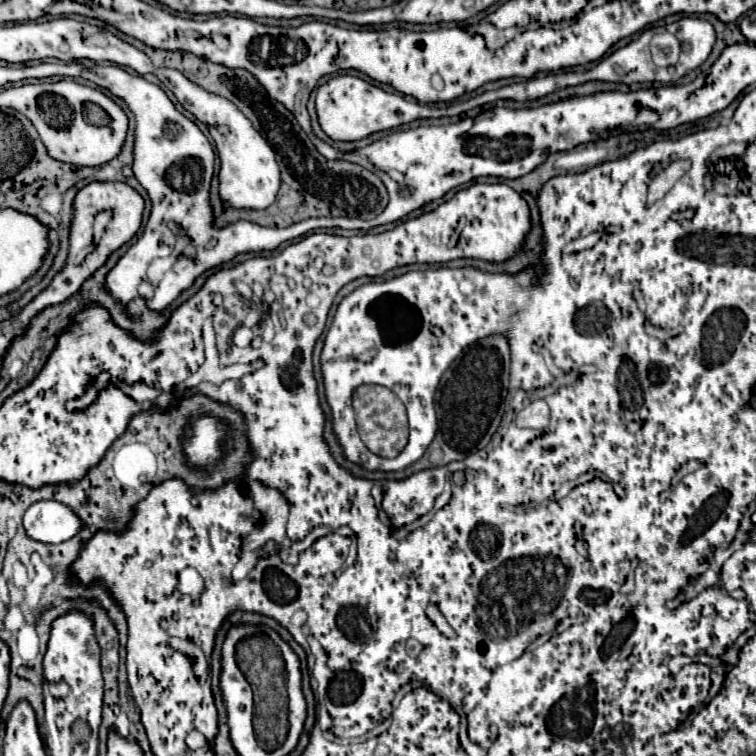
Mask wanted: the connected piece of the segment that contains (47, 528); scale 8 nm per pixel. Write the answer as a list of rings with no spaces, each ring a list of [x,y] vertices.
[[[37,501],[25,511],[23,527],[35,541],[63,543],[75,537],[85,523],[71,507],[59,501]]]

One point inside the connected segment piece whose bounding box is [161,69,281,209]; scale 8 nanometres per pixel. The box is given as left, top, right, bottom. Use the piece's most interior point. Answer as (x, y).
(247, 183)

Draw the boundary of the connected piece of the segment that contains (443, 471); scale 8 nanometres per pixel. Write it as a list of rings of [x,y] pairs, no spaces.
[[[453,462],[445,467],[425,469],[407,479],[380,483],[387,489],[384,491],[381,507],[390,517],[392,526],[408,526],[419,515],[429,513],[435,499],[443,491],[448,471],[456,472]]]

